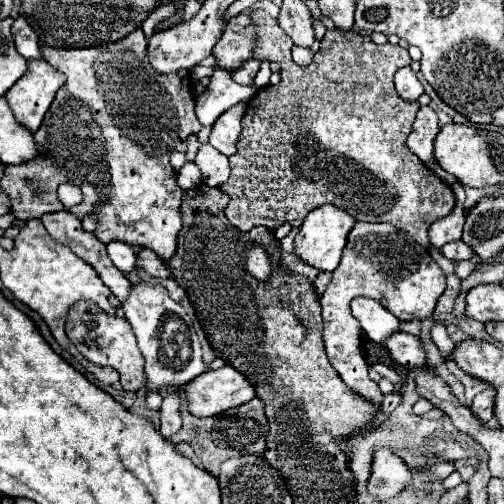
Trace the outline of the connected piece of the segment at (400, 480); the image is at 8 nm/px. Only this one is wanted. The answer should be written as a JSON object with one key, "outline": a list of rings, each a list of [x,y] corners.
{"outline":[[[376,448],[372,462],[372,478],[368,490],[376,500],[386,500],[388,494],[398,494],[412,480],[406,464],[388,448]]]}

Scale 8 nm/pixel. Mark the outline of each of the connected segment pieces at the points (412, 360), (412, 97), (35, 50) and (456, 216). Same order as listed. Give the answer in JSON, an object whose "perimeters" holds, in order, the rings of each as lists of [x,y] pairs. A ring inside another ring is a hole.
{"perimeters":[[[[394,332],[384,340],[384,346],[388,348],[392,360],[402,364],[402,366],[406,366],[406,368],[414,368],[414,366],[424,366],[426,364],[426,354],[422,350],[422,344],[412,334]]],[[[406,66],[406,68],[400,68],[396,72],[396,78],[394,78],[394,84],[396,84],[396,92],[402,100],[408,100],[408,102],[418,102],[418,98],[422,96],[424,88],[422,84],[418,82],[416,74]]],[[[18,16],[14,20],[14,24],[12,24],[12,36],[14,36],[14,44],[16,44],[16,50],[20,52],[20,56],[24,56],[26,60],[42,58],[40,46],[38,46],[38,38],[30,30],[28,22],[22,16]]],[[[459,182],[453,184],[451,188],[456,194],[456,208],[452,210],[452,214],[436,220],[430,226],[430,242],[434,248],[442,248],[446,242],[462,238],[462,226],[465,224],[464,203],[466,194],[464,186]]]]}

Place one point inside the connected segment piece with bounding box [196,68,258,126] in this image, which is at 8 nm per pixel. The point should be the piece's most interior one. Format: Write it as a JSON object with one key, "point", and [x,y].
{"point":[221,94]}

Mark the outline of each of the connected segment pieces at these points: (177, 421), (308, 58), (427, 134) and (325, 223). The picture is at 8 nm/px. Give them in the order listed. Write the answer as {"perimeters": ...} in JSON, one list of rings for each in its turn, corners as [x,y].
{"perimeters":[[[[176,394],[164,396],[164,402],[160,406],[160,434],[164,438],[170,438],[172,434],[176,434],[182,428],[178,404],[180,404],[180,398]]],[[[294,46],[292,48],[292,58],[298,66],[308,66],[312,62],[312,50],[304,50],[304,48]]],[[[422,106],[408,136],[408,148],[426,165],[434,163],[434,138],[438,134],[438,116],[430,106]]],[[[320,206],[320,208],[312,210],[312,214],[308,214],[308,218],[304,218],[300,232],[294,240],[294,254],[308,266],[314,266],[322,272],[332,272],[340,264],[340,254],[346,246],[348,230],[354,224],[356,224],[356,220],[352,220],[350,214],[344,214],[344,210],[340,210],[336,206]]]]}

